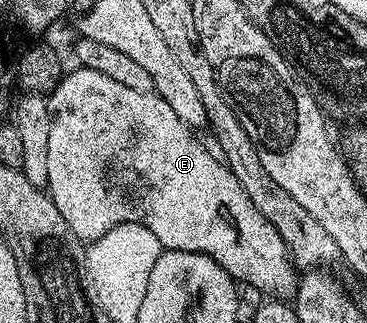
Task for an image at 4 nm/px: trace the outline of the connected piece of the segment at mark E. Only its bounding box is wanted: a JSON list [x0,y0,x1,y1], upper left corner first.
[46,66,300,301]

